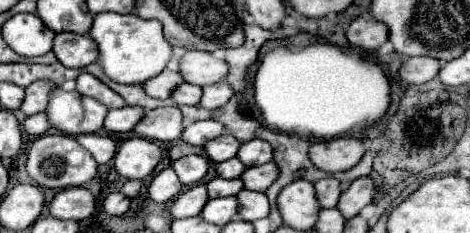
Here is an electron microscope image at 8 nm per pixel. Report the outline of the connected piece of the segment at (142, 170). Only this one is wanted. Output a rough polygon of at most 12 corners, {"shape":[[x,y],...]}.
{"shape":[[129,138],[115,154],[123,178],[149,176],[161,148]]}

